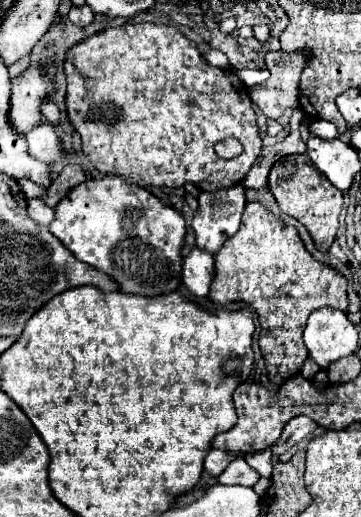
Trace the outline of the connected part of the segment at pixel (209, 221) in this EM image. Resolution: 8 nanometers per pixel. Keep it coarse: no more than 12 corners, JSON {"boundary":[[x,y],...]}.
{"boundary":[[241,184],[201,192],[193,218],[197,248],[219,252],[239,230]]}

